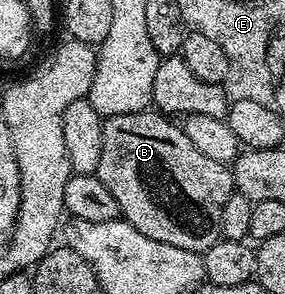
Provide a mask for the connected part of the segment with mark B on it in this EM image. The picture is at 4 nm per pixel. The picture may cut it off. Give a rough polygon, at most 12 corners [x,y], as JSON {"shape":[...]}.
{"shape":[[156,110],[104,117],[95,175],[139,234],[202,254],[232,171]]}

